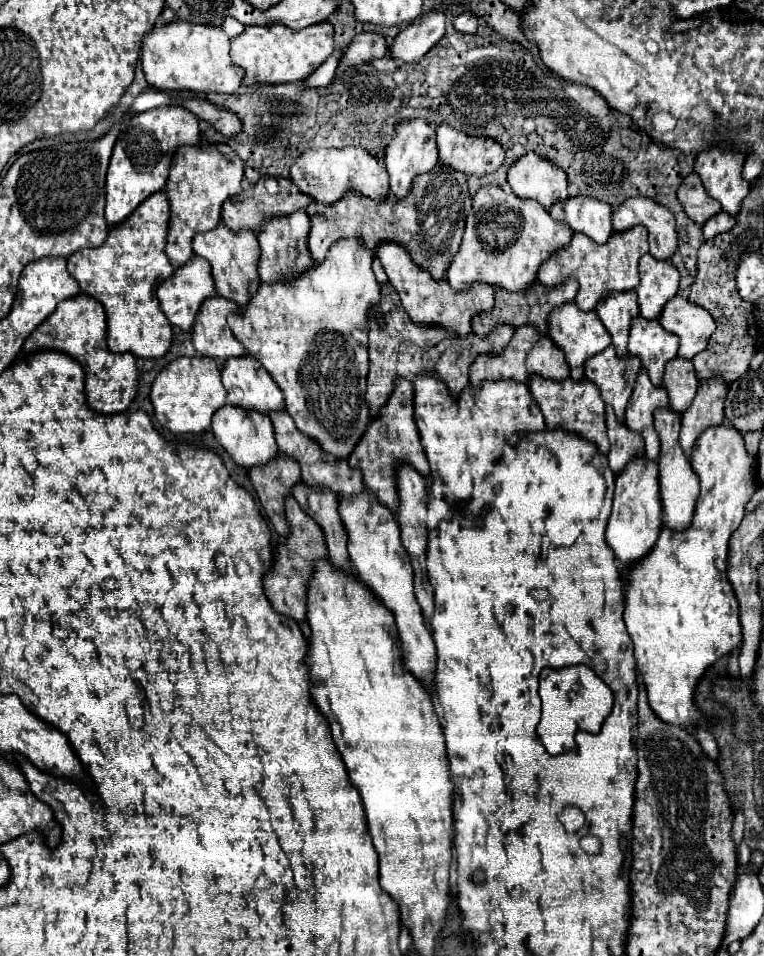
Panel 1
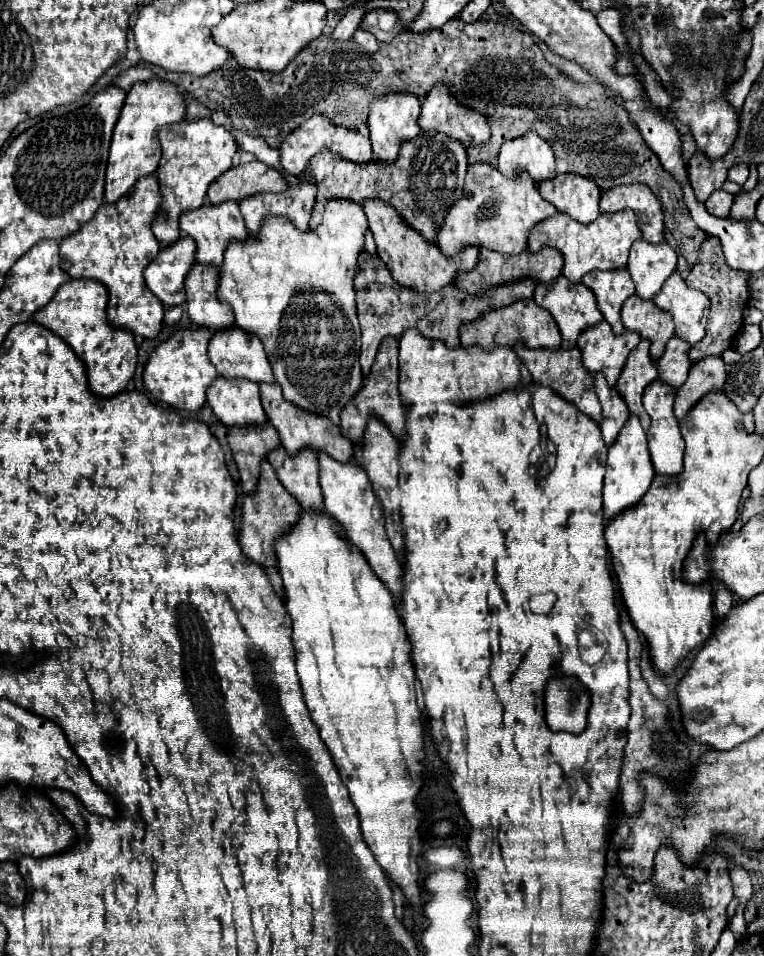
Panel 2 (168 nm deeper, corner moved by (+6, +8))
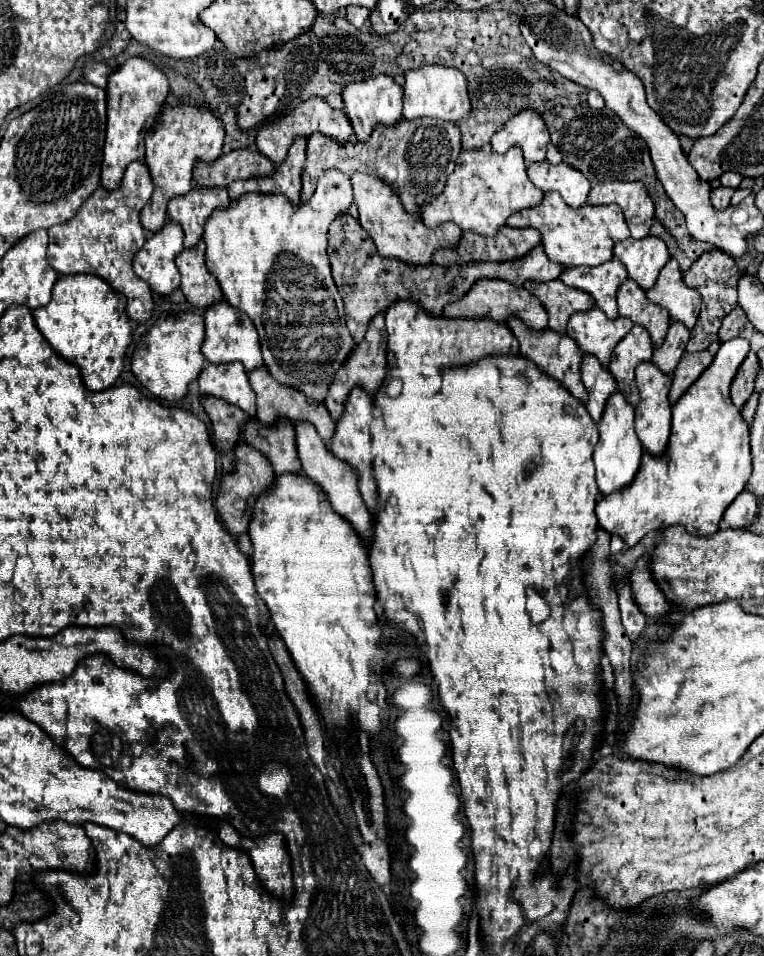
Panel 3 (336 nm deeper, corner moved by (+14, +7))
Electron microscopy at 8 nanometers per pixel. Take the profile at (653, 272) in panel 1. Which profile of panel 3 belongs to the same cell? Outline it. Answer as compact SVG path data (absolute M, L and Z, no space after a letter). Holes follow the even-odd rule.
M648 235L640 241L630 237L616 243L614 257L624 263L628 277L636 281L644 291L648 291L656 283L662 267L670 259L664 241L654 235Z

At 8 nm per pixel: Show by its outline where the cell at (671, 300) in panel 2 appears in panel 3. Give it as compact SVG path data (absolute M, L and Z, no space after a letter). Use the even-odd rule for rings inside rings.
M670 259L664 265L656 285L652 289L648 289L646 295L652 303L668 309L670 321L680 321L688 329L694 327L702 301L700 301L700 295L696 293L696 289L690 289L684 285L676 259Z

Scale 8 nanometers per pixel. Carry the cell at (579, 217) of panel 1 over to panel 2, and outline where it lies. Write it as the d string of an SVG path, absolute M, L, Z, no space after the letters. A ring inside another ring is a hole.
M556 174L548 182L538 182L538 190L544 200L582 224L590 224L600 216L600 188L592 180L580 178L580 174Z

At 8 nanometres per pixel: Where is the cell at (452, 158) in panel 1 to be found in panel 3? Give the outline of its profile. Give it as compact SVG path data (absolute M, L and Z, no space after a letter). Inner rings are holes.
M422 65L404 75L404 117L436 117L452 123L460 123L470 117L472 107L466 91L466 77L452 67L442 65Z

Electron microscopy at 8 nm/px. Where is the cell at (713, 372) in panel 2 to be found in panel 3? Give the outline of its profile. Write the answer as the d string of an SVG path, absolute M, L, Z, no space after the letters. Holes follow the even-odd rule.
M708 351L702 353L692 353L692 355L682 355L676 371L674 371L674 379L672 379L672 387L670 387L670 403L674 405L686 391L688 387L704 373L704 369L708 369L708 365L712 363L712 355Z

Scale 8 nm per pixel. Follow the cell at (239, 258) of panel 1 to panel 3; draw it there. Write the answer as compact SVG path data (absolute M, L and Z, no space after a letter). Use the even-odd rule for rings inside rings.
M194 187L188 195L176 197L168 203L168 217L174 223L180 223L184 231L184 247L196 247L196 243L204 237L204 225L216 209L228 209L230 199L228 191L200 189Z

